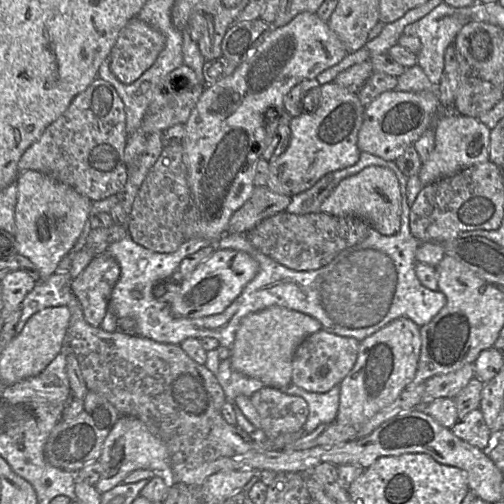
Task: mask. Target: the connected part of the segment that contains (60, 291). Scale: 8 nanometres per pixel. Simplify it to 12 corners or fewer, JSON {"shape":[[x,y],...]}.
{"shape":[[69,272],[38,281],[21,304],[15,335],[37,312],[68,306]]}

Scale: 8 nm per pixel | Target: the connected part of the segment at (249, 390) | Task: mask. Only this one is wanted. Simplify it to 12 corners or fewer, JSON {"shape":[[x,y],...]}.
{"shape":[[217,348],[217,380],[227,401],[250,397],[265,384],[233,369],[230,349]]}

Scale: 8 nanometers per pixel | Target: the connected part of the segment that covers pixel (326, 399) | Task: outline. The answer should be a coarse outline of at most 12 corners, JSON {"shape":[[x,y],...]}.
{"shape":[[339,384],[325,393],[296,386],[309,414],[303,427],[311,433],[335,421],[339,409]]}

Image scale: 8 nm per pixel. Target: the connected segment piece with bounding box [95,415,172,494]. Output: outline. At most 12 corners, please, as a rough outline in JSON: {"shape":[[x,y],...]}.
{"shape":[[122,415],[104,441],[100,494],[134,470],[165,475],[164,443]]}

